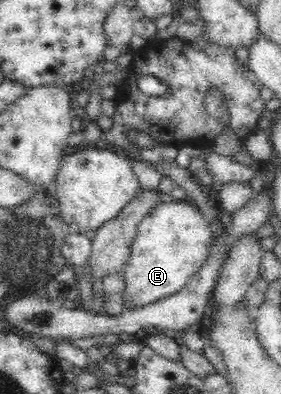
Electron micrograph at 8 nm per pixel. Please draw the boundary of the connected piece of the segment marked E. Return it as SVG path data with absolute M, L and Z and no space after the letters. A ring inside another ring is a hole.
M173 200L159 204L139 223L137 237L131 245L131 257L125 265L125 292L122 294L129 308L139 308L155 301L174 295L190 281L190 277L198 273L211 255L215 236L211 225L190 200Z

